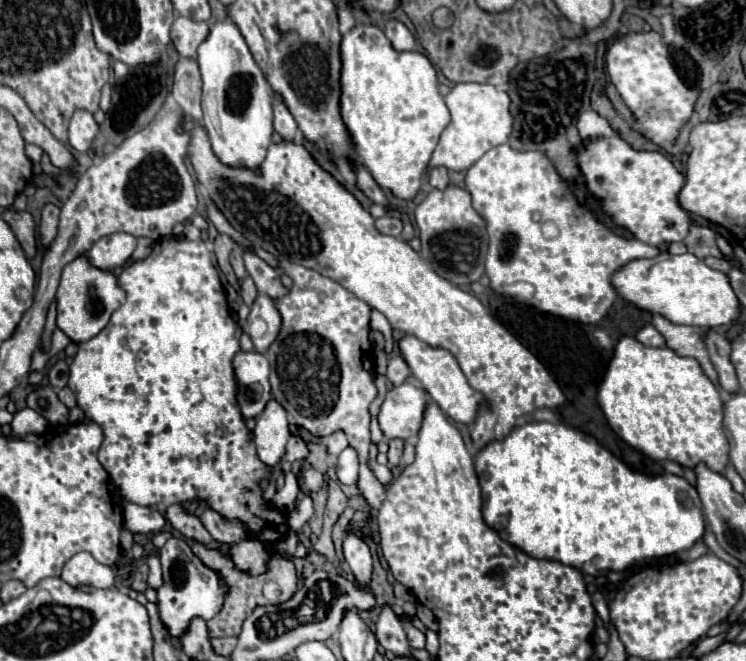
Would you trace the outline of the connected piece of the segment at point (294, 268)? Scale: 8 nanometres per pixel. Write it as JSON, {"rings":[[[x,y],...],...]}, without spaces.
{"rings":[[[279,261],[281,273],[289,275],[293,287],[287,295],[275,299],[275,307],[283,317],[281,331],[267,351],[271,365],[271,393],[275,401],[289,413],[297,427],[307,429],[311,435],[327,437],[343,431],[349,445],[359,455],[357,487],[367,503],[371,523],[385,499],[385,485],[375,477],[369,467],[369,405],[377,397],[373,383],[373,353],[369,343],[369,305],[343,289],[333,279],[319,275],[313,269]]]}

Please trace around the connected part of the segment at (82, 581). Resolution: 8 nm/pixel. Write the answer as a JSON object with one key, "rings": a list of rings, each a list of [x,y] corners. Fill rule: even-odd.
{"rings":[[[77,553],[65,563],[61,579],[73,587],[91,585],[97,589],[109,589],[115,583],[115,573],[111,567],[95,561],[89,553]]]}

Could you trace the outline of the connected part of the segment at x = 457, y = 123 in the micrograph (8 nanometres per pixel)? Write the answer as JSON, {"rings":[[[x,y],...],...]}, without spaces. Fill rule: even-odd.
{"rings":[[[457,83],[445,103],[451,113],[451,123],[439,137],[439,145],[433,151],[429,167],[447,167],[451,171],[467,171],[483,153],[491,147],[503,145],[511,137],[511,99],[507,91],[491,85],[491,83]]]}

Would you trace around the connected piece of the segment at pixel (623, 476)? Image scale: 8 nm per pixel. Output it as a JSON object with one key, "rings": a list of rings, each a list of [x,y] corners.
{"rings":[[[533,421],[521,427],[515,427],[511,431],[511,435],[503,441],[493,441],[489,443],[483,451],[479,451],[475,455],[475,471],[481,483],[481,491],[483,491],[483,519],[485,523],[495,529],[501,539],[505,539],[507,543],[519,547],[521,551],[529,553],[531,557],[537,559],[551,559],[551,561],[559,561],[565,565],[571,565],[587,575],[599,575],[603,571],[623,571],[625,567],[629,567],[631,563],[639,561],[639,559],[649,559],[649,557],[667,557],[679,551],[687,551],[691,549],[697,541],[703,539],[705,535],[705,519],[703,519],[703,509],[701,509],[701,501],[699,495],[695,491],[695,487],[691,483],[687,483],[685,477],[679,475],[649,475],[643,471],[635,471],[631,469],[627,463],[623,463],[619,457],[615,457],[611,451],[607,451],[605,447],[601,447],[591,435],[585,435],[573,427],[567,425],[555,425],[555,423],[547,423],[547,421]]]}

